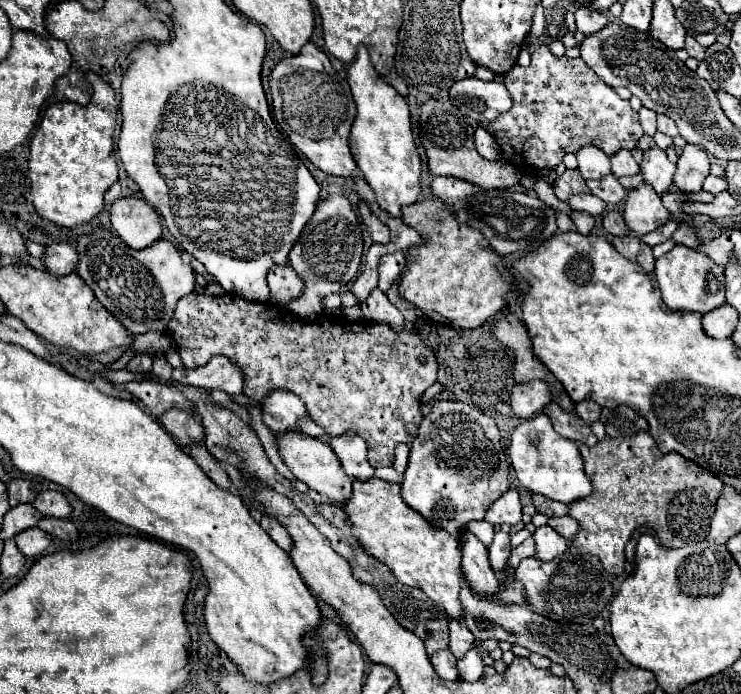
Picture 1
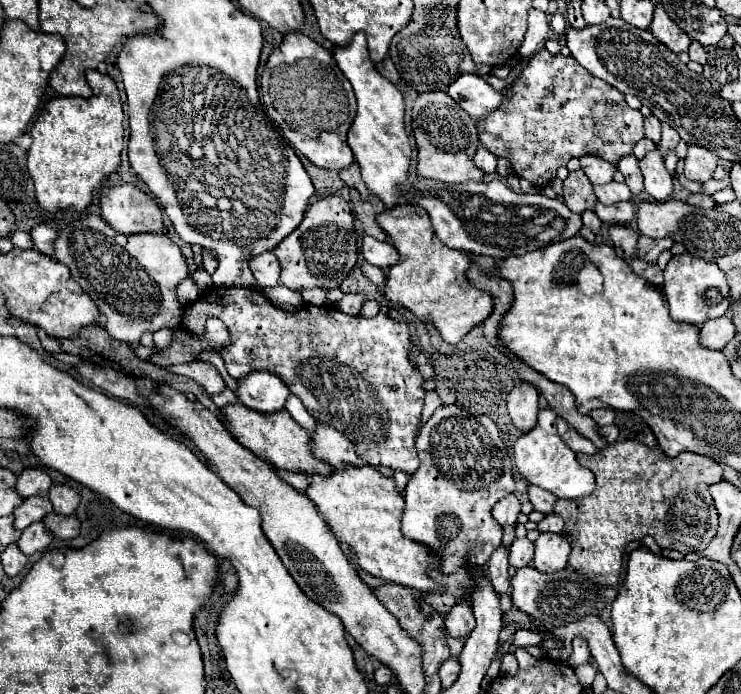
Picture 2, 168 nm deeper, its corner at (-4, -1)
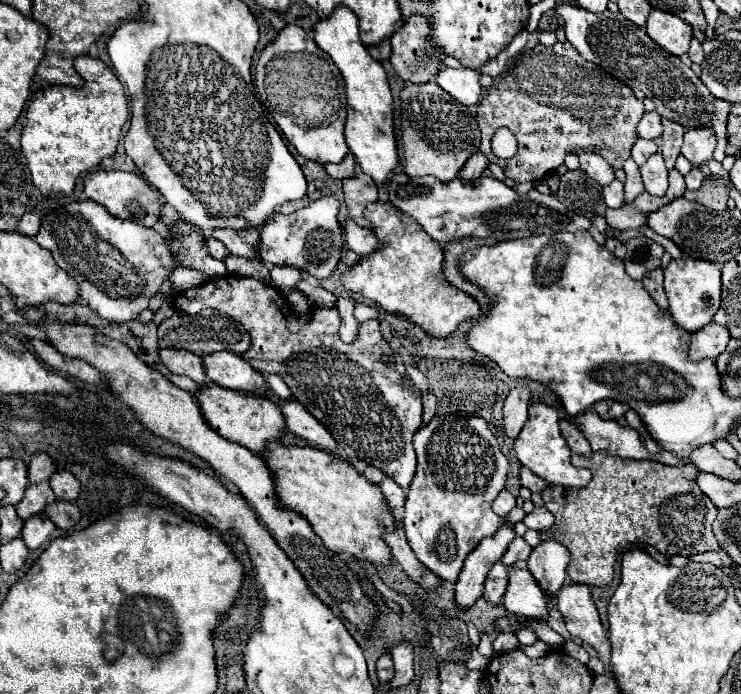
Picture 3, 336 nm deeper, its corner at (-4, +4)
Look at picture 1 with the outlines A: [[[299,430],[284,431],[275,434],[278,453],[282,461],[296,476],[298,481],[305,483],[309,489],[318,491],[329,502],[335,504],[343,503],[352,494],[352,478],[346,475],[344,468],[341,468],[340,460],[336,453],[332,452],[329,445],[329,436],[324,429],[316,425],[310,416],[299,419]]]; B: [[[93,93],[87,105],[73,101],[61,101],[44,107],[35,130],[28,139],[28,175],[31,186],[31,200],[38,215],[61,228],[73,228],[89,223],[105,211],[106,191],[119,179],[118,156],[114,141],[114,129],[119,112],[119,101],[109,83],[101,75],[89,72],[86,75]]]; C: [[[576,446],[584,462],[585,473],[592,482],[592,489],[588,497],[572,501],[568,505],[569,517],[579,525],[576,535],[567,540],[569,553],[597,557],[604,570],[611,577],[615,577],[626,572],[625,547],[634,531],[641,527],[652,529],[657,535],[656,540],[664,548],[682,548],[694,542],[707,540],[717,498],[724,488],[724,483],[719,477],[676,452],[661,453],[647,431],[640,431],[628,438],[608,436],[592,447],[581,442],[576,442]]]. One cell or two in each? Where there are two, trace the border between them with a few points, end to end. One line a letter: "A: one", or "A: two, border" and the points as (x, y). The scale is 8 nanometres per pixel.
A: two, border (299, 429), (314, 436), (328, 442)
B: one
C: one

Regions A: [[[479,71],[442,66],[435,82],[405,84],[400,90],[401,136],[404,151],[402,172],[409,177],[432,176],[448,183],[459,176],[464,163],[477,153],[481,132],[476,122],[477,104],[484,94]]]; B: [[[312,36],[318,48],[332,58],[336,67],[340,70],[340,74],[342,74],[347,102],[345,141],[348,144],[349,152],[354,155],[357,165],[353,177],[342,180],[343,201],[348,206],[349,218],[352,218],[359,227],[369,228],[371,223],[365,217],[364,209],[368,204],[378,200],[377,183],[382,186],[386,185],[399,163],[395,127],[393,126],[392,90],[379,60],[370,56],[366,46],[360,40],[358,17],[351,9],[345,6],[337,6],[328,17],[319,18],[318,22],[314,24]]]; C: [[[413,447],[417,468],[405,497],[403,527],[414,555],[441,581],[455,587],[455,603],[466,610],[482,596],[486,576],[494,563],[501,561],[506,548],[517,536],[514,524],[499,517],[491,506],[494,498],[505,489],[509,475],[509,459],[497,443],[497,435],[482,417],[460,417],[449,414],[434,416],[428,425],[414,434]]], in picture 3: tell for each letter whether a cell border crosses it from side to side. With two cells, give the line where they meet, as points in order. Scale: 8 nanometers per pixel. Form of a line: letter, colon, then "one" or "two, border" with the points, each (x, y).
A: two, border (435, 81), (443, 90), (462, 104), (476, 106)
B: two, border (357, 167), (367, 174), (376, 183)
C: two, border (503, 518), (497, 531), (486, 536), (465, 557), (454, 585)

